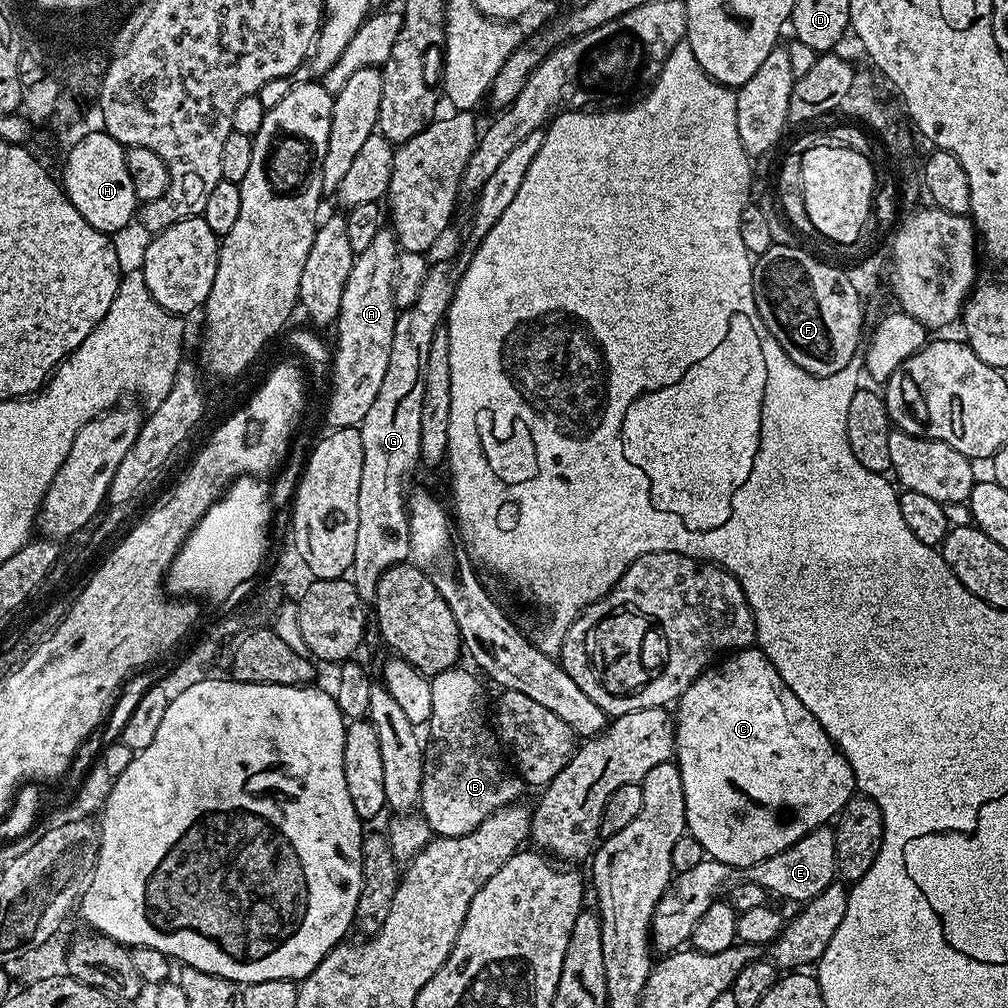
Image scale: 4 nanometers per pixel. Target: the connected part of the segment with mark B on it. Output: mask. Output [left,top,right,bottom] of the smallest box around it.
[418,666,522,836]

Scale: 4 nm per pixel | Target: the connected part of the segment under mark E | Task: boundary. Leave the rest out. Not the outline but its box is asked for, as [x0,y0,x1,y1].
[650,826,838,954]

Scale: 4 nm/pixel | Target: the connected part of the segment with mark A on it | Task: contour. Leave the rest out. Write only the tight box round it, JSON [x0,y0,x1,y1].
[326,226,401,429]

